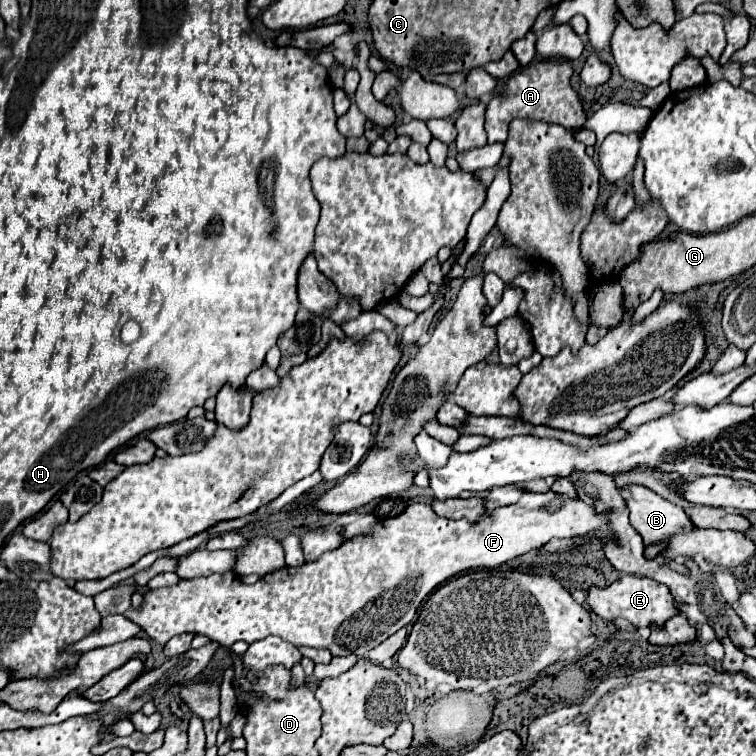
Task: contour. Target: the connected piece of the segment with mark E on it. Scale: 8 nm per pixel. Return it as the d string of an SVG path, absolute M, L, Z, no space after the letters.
M622 576L620 580L612 582L608 588L588 588L586 594L586 604L590 606L590 610L594 614L598 614L600 618L612 620L612 618L626 618L628 622L632 622L638 630L648 628L650 624L658 624L662 626L670 616L678 614L678 610L672 604L672 594L670 590L650 578L640 578L640 576Z

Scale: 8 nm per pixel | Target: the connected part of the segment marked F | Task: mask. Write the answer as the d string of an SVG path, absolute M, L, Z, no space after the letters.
M546 492L546 494L524 494L516 504L502 506L496 510L488 510L482 518L468 522L466 518L450 520L438 516L430 504L410 504L400 516L380 520L370 534L360 534L358 538L350 538L342 542L340 548L322 554L322 558L314 562L306 562L302 566L290 568L284 566L260 578L256 584L244 584L236 574L212 574L204 578L182 580L174 586L164 586L156 590L148 590L144 594L142 606L124 612L128 620L138 624L142 632L148 634L150 640L158 644L166 644L172 636L190 632L204 634L210 640L220 642L230 648L234 642L244 640L248 644L264 640L274 634L294 646L310 646L310 648L326 648L332 656L356 654L364 656L368 650L384 642L388 636L410 624L416 616L416 610L426 596L436 590L436 586L444 584L456 574L476 570L476 568L496 568L504 562L510 562L530 550L538 550L546 546L554 538L574 538L584 536L592 530L606 526L608 514L596 514L594 504L586 504L580 498L570 500L562 494Z

